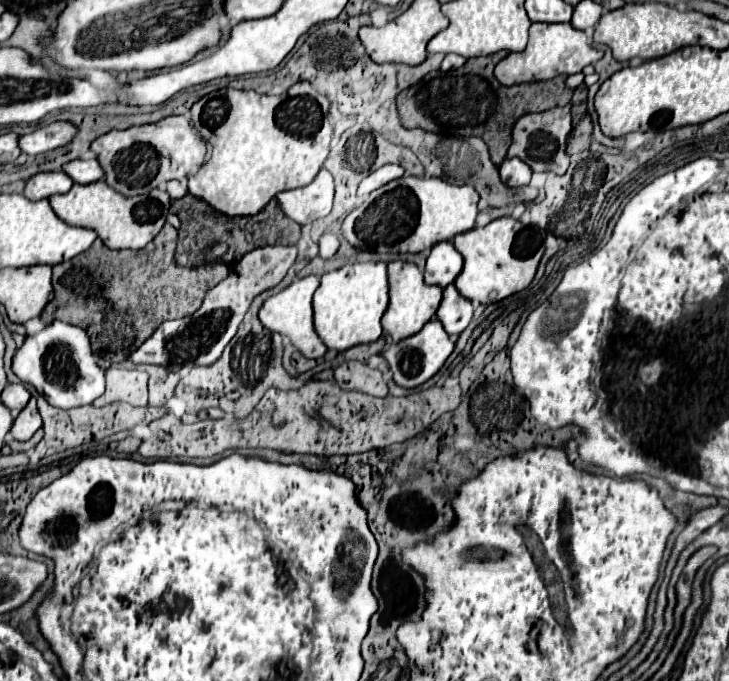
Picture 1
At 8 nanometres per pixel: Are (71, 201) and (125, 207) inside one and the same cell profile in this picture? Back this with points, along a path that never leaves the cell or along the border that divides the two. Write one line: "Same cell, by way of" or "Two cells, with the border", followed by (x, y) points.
Same cell, by way of (98, 205)

